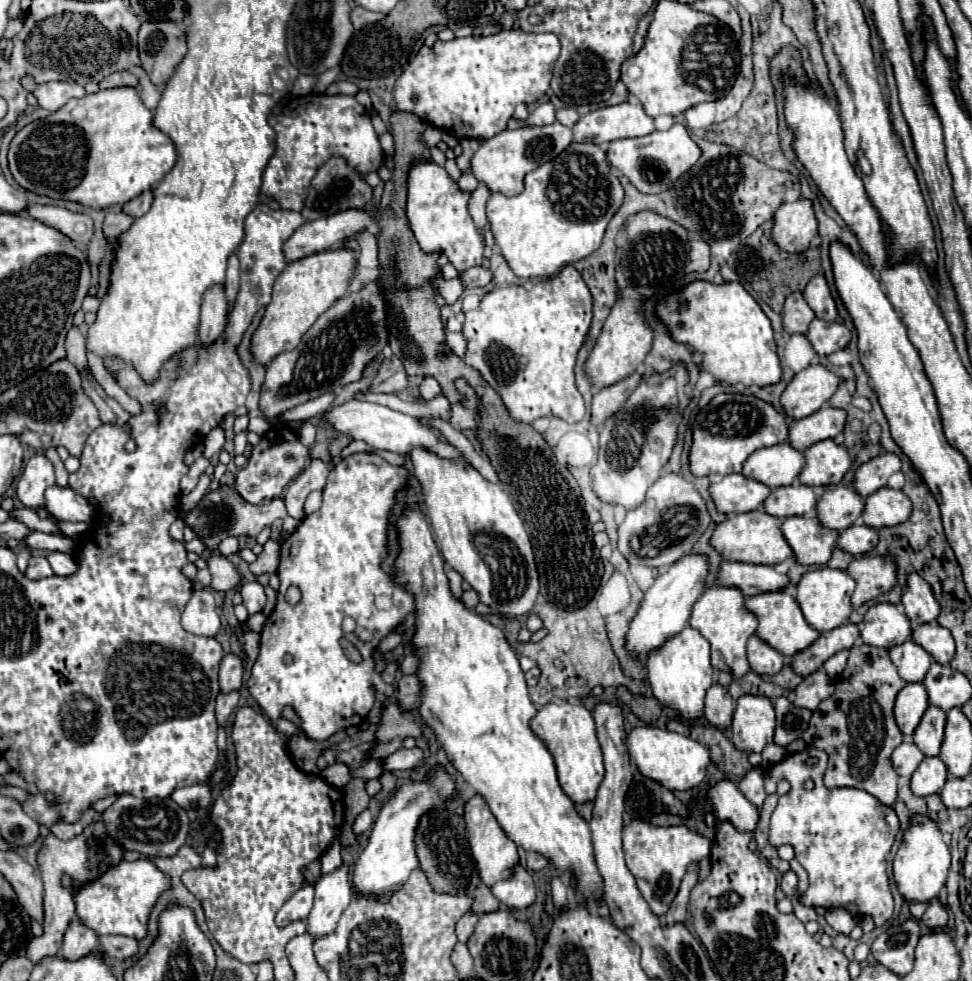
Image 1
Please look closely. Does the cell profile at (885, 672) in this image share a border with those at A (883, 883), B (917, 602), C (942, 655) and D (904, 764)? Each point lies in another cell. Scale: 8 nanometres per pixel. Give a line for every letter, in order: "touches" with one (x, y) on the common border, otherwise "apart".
A: touches (843, 786)
B: apart
C: apart
D: touches (891, 756)

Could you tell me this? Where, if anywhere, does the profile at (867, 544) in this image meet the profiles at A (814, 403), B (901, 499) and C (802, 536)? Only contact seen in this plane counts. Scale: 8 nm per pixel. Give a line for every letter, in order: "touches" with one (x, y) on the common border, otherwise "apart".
A: apart
B: touches (870, 525)
C: touches (837, 538)

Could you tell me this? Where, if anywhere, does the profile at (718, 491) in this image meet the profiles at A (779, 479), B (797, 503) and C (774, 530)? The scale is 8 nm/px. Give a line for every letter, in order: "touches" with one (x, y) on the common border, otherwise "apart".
A: touches (757, 481)
B: touches (765, 499)
C: touches (744, 512)

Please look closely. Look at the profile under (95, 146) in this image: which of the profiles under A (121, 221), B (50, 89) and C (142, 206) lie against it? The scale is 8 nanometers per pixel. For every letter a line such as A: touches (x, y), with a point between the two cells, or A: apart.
A: touches (113, 206)
B: touches (67, 102)
C: touches (136, 195)

